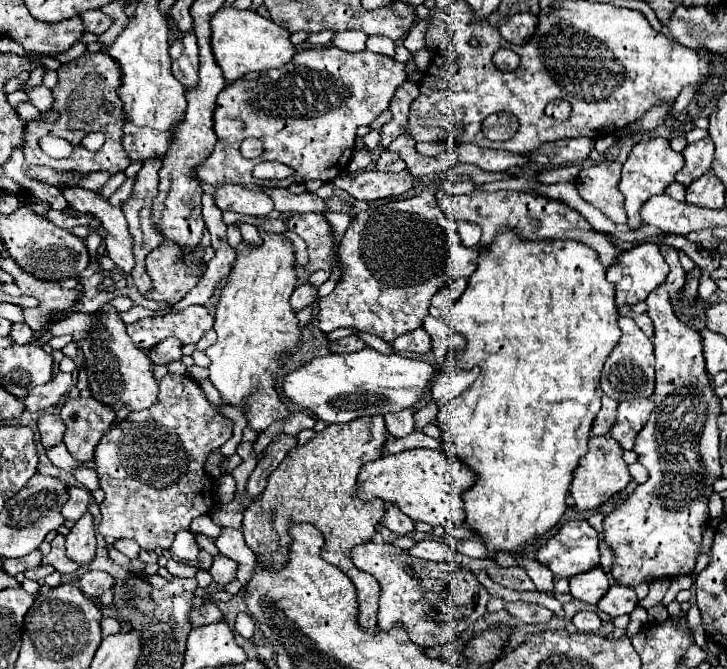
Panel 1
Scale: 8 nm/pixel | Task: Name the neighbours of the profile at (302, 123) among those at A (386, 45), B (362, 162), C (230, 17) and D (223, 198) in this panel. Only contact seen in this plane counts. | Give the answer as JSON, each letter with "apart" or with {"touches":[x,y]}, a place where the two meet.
{"A":{"touches":[380,54]},"B":{"touches":[350,160]},"C":{"touches":[282,66]},"D":{"touches":[230,183]}}

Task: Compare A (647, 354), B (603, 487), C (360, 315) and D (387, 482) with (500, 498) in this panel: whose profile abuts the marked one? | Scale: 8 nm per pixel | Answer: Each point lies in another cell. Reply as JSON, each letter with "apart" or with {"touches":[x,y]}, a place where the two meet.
{"A":{"touches":[609,354]},"B":{"touches":[577,466]},"C":{"touches":[476,264]},"D":{"touches":[473,483]}}

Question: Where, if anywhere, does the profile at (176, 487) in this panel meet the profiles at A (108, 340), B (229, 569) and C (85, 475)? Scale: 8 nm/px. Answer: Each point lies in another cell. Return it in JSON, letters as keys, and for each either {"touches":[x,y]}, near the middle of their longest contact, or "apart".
{"A":{"touches":[153,403]},"B":"apart","C":{"touches":[97,477]}}

